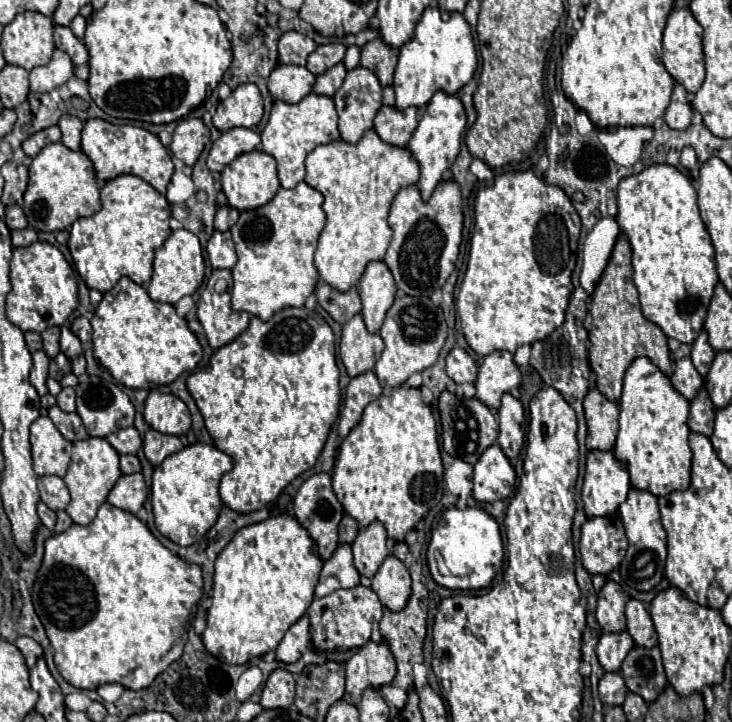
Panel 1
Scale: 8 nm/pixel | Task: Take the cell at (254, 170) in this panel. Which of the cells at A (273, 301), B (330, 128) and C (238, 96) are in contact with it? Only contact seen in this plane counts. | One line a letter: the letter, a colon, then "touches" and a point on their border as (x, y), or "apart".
A: touches (262, 204)
B: touches (276, 164)
C: apart

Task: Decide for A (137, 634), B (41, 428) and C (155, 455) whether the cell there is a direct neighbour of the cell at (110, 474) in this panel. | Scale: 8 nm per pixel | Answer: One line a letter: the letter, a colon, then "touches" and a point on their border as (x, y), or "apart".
A: touches (93, 517)
B: touches (70, 460)
C: apart

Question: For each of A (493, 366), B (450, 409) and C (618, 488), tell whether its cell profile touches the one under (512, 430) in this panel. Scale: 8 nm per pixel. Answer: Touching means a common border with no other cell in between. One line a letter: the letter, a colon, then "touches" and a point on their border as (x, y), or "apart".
A: touches (501, 399)
B: touches (497, 427)
C: apart

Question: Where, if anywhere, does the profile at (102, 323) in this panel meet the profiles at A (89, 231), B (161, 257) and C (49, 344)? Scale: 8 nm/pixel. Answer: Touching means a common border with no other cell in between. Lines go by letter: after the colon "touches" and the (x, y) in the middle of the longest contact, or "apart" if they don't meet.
A: touches (130, 279)
B: touches (155, 299)
C: apart

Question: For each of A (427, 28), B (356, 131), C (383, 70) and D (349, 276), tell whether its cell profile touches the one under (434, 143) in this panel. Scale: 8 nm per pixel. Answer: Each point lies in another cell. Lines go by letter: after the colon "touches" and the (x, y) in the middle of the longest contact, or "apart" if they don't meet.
A: touches (436, 91)
B: apart
C: apart
D: touches (416, 161)

